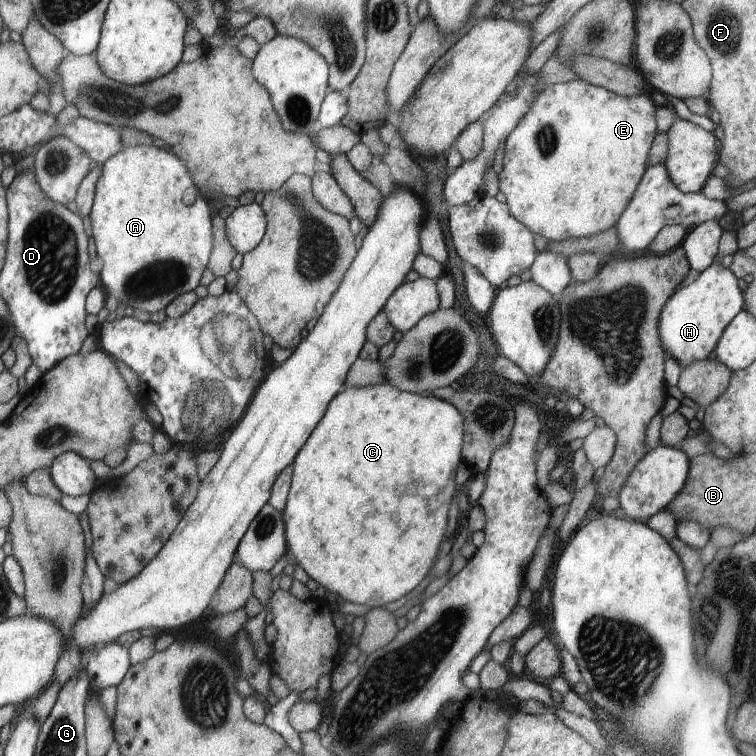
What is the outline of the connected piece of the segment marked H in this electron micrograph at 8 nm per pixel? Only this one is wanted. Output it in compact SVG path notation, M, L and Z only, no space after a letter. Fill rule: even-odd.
M718 260L714 261L694 282L674 292L670 304L665 304L666 308L662 309L660 324L662 344L665 344L667 354L674 358L681 368L687 367L694 361L708 359L712 351L716 350L725 328L742 312L745 296L742 296L738 279L730 269L725 268Z

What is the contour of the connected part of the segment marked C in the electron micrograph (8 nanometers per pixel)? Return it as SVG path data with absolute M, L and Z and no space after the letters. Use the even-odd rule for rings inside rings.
M384 383L369 387L345 388L329 404L324 418L317 424L316 430L306 440L300 454L293 462L293 482L289 490L289 498L282 511L285 519L286 540L289 541L289 554L295 558L297 564L302 566L309 578L322 584L326 590L336 592L343 600L364 604L368 608L376 608L388 605L388 602L414 590L428 574L430 566L434 564L434 558L438 554L440 542L444 538L446 520L448 520L448 508L450 500L456 492L454 472L458 465L464 461L462 447L465 444L465 417L449 401L434 398L431 394L410 394L394 386Z

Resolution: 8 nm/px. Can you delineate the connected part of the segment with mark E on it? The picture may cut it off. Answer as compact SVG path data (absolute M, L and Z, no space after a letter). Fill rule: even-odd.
M580 78L566 83L548 85L538 95L529 111L519 120L518 126L509 134L505 142L504 170L499 175L499 190L506 195L506 204L509 206L510 212L534 234L541 234L549 241L597 235L615 226L618 219L624 214L625 208L629 206L630 199L636 194L647 171L646 160L648 160L648 152L652 150L654 136L657 136L656 106L644 93L631 97L620 96L618 93L610 92L607 88L591 85Z

